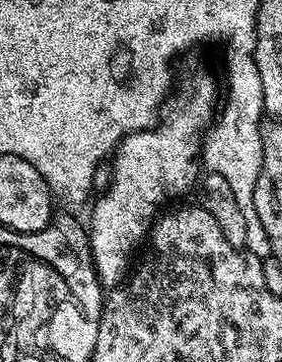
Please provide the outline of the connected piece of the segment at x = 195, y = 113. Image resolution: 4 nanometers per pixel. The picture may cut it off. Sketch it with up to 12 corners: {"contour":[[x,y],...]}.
{"contour":[[188,68],[147,131],[122,138],[93,200],[103,288],[127,278],[169,199],[199,182],[218,91]]}

